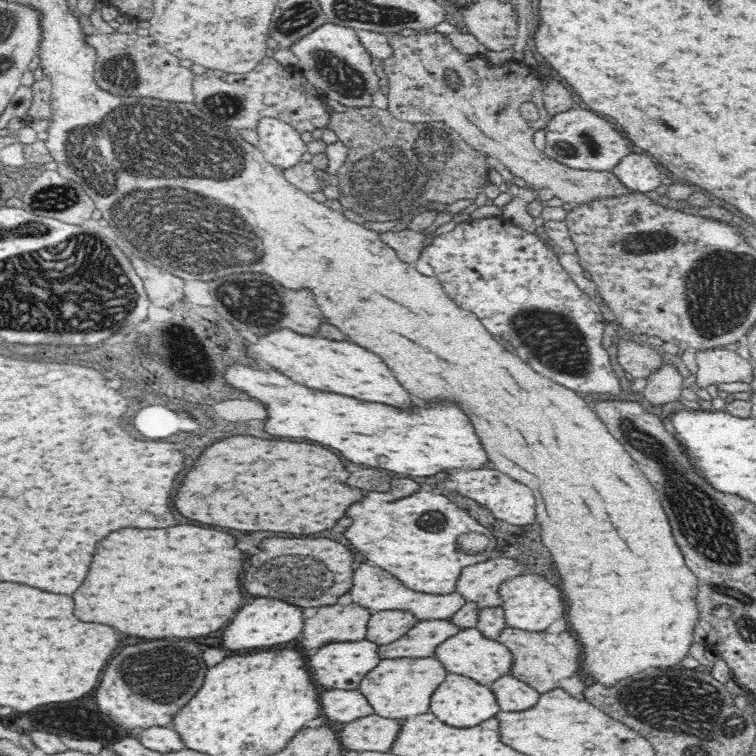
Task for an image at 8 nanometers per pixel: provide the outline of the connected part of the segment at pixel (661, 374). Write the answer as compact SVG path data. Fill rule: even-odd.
M671 360L662 362L652 374L648 375L644 398L652 404L664 405L673 402L682 392L682 375Z

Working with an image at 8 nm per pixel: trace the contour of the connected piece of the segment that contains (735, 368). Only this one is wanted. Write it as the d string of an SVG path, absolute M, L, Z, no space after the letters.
M716 346L694 351L694 353L696 355L696 365L698 365L695 382L702 388L706 388L710 384L722 384L725 382L726 385L729 385L731 382L750 383L750 380L752 380L752 365L748 363L748 359L744 359L736 353L735 346Z

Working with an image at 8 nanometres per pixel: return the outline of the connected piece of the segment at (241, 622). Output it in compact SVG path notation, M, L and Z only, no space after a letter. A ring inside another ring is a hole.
M256 598L252 604L246 604L236 614L232 624L224 630L222 634L224 646L230 650L248 650L248 648L264 648L264 646L278 646L292 642L294 638L298 638L304 624L300 608L274 598ZM268 638L280 638L280 640L268 640Z

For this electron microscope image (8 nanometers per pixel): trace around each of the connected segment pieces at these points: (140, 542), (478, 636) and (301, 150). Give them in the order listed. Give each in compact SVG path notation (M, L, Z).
M178 524L174 528L164 528L164 530L138 530L138 528L126 528L126 530L118 530L112 532L110 536L106 536L98 546L96 546L96 554L94 554L94 562L90 564L90 574L84 582L82 588L78 588L78 592L74 594L76 600L76 610L74 614L84 620L84 622L98 622L98 624L108 624L120 632L138 636L138 638L164 638L164 636L180 636L180 638L198 638L198 636L206 636L210 632L216 632L220 628L226 628L230 624L230 620L234 618L234 612L238 612L242 608L242 592L240 592L240 570L244 564L244 552L236 548L236 538L220 532L220 530L212 530L212 528L200 528L200 526L190 526L190 524Z
M477 627L462 629L436 648L436 658L442 662L448 673L468 676L480 684L489 685L504 675L511 674L513 654L500 641L486 638Z
M262 116L258 120L258 148L264 158L278 168L292 168L307 156L306 143L293 126L283 120Z

